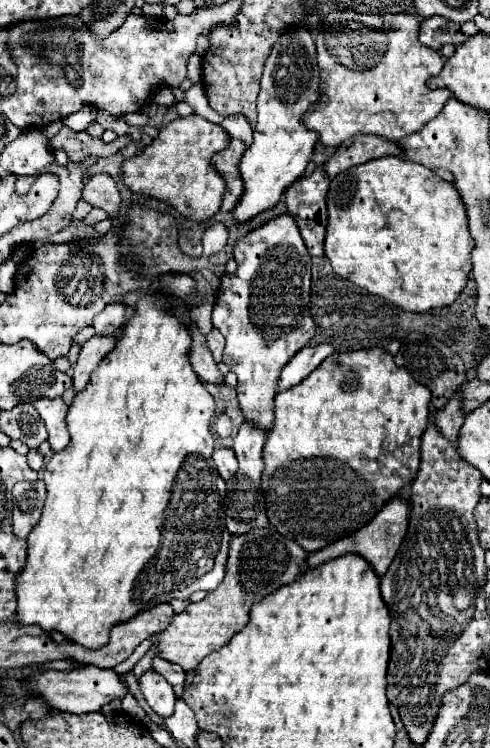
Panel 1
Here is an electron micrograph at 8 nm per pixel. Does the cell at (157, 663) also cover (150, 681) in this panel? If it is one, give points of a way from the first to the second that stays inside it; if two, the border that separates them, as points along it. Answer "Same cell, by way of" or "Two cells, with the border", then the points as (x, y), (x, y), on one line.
Two cells, with the border (152, 669), (160, 673), (172, 685), (177, 698)

